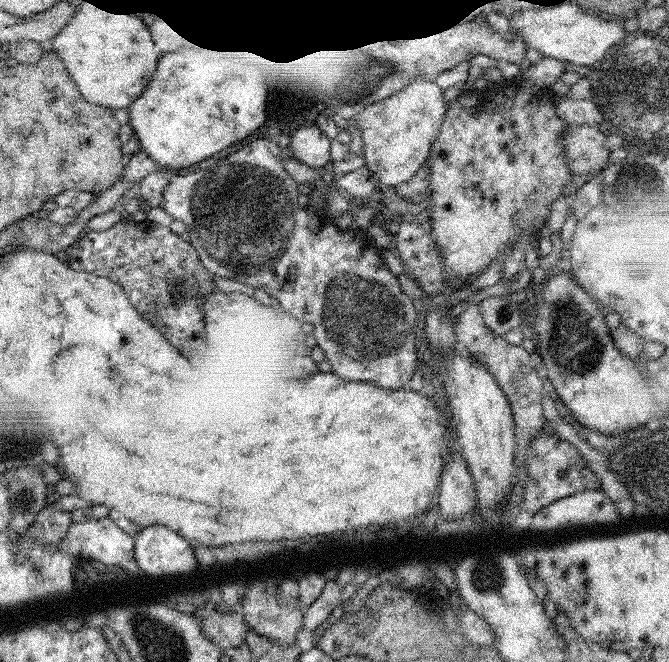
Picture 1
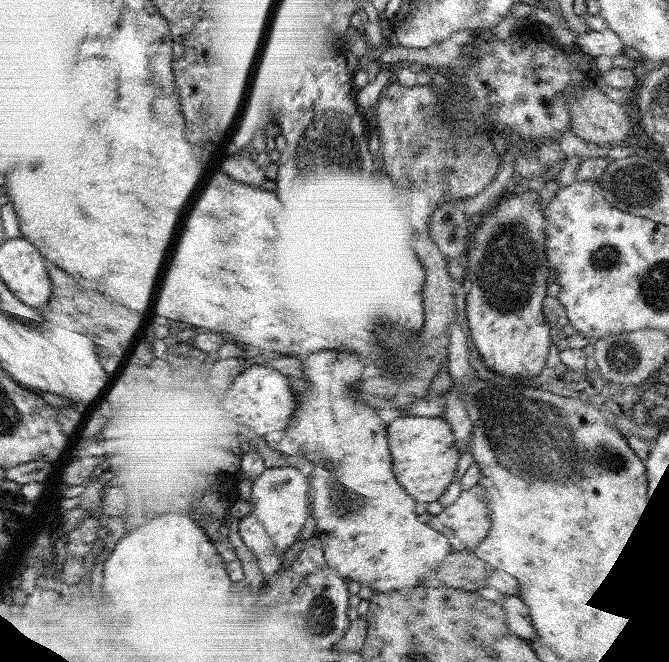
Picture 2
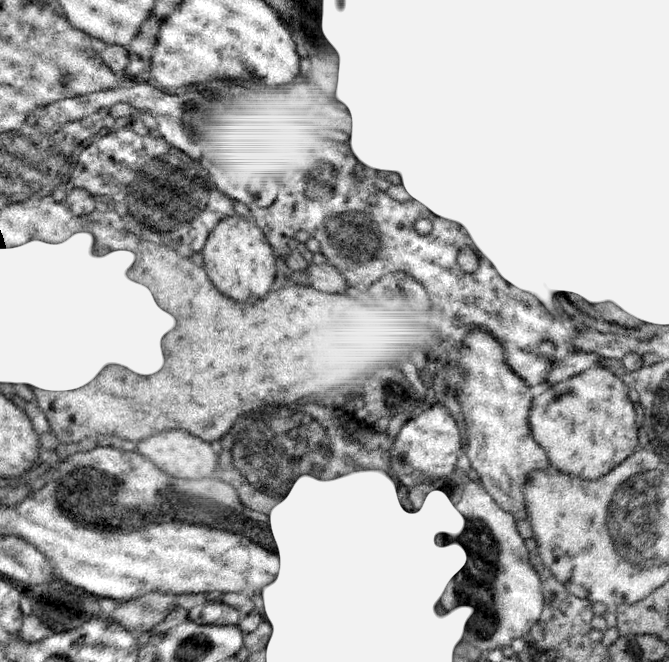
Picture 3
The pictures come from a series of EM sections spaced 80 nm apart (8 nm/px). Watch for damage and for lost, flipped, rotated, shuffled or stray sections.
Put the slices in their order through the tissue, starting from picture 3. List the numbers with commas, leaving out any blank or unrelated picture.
3, 1, 2

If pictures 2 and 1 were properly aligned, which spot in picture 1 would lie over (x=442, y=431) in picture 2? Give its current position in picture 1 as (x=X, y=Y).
(x=584, y=504)

